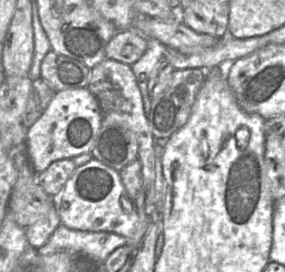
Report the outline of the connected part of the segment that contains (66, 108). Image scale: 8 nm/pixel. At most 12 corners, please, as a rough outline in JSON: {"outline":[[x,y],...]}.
{"outline":[[87,87],[57,91],[28,128],[34,171],[91,153],[102,120]]}

